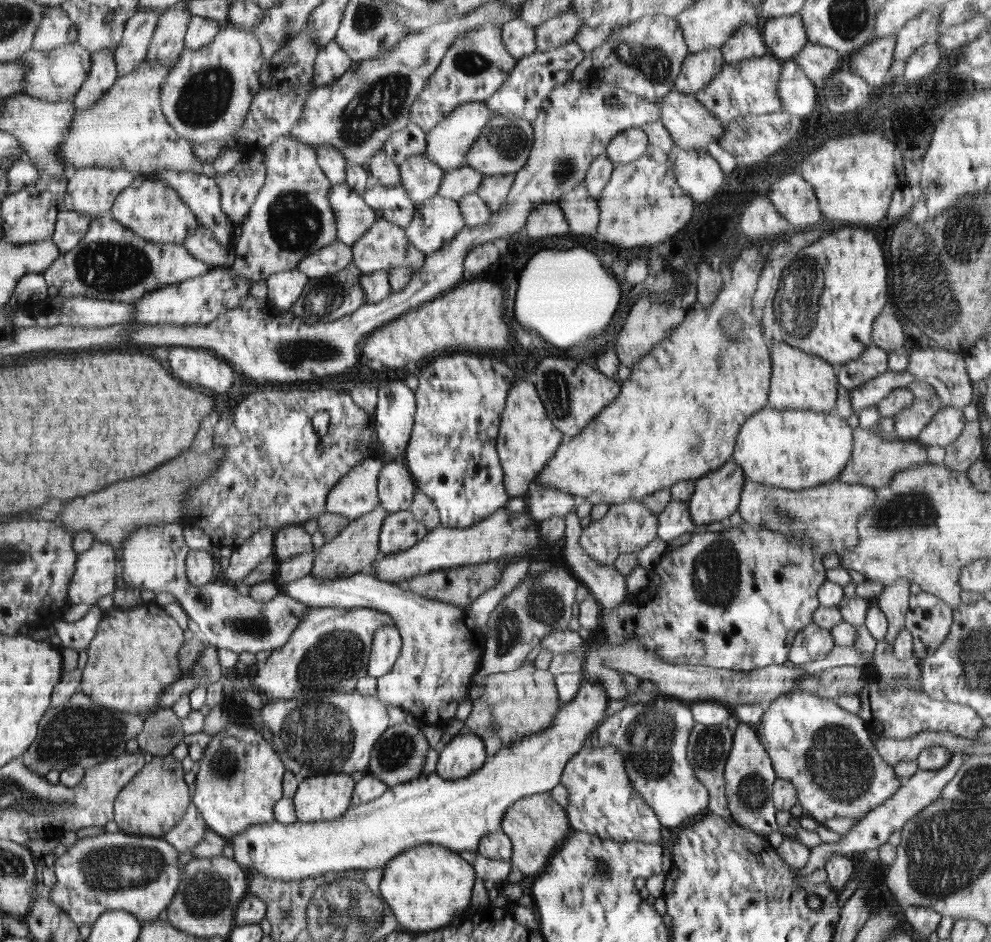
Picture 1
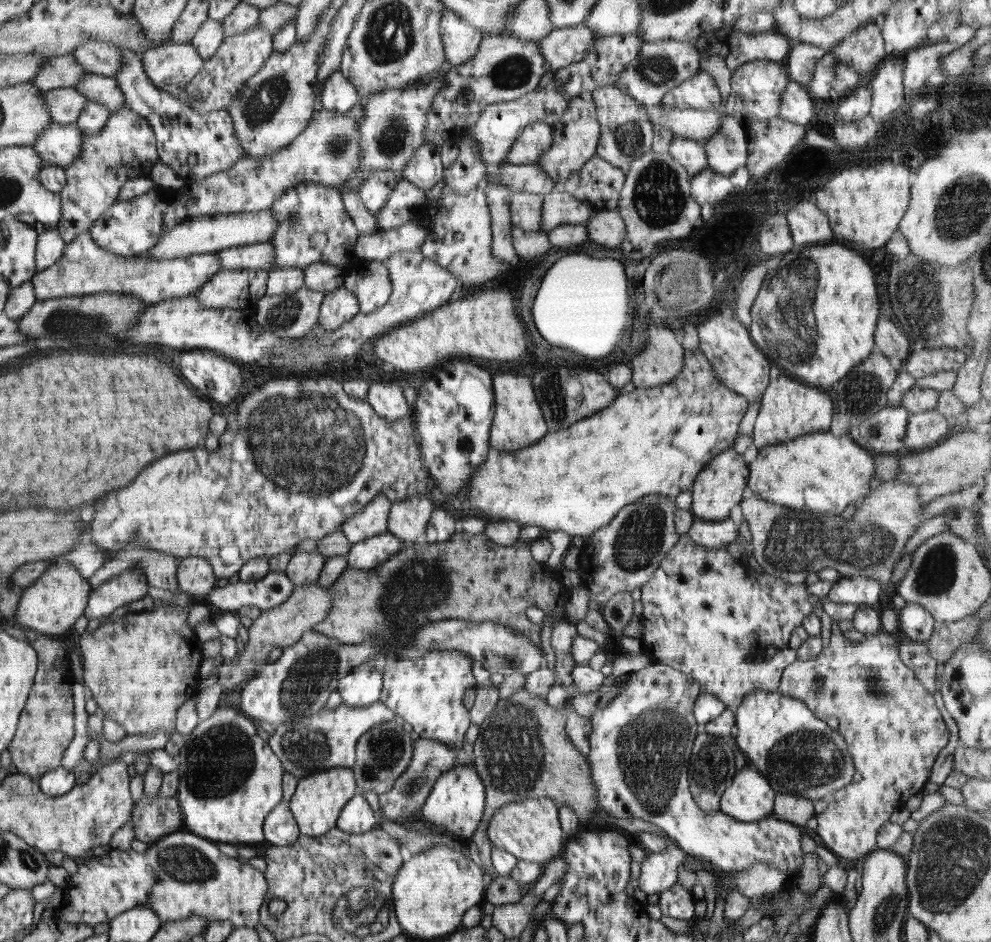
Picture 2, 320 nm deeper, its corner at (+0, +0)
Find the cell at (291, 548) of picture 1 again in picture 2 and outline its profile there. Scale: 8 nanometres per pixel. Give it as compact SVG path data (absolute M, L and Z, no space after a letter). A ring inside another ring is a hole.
M294 550L284 573L295 586L312 584L320 578L325 559L325 556L317 551L308 553Z

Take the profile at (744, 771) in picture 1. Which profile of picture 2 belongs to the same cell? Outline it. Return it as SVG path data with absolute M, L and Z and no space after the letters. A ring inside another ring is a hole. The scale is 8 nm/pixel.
M748 764L722 792L719 810L740 822L756 822L772 817L775 795L770 783Z

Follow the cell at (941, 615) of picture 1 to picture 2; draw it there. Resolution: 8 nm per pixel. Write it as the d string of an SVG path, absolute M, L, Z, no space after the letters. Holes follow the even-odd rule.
M908 602L897 613L901 635L916 643L926 643L932 636L936 622L923 606Z

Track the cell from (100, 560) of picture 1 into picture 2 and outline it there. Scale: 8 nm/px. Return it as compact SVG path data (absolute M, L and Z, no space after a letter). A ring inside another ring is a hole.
M54 562L28 588L22 591L15 619L18 624L47 636L66 637L68 631L85 613L89 594L96 582L84 578L69 562Z

